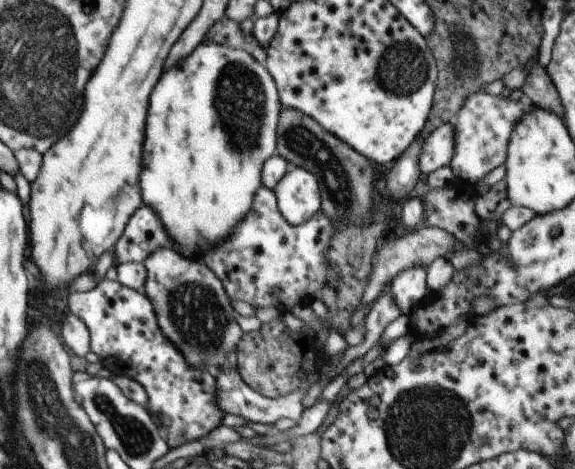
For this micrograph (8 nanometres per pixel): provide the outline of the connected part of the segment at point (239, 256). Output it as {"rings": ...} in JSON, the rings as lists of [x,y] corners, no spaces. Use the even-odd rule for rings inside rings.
{"rings":[[[262,186],[254,196],[253,209],[249,211],[244,221],[238,224],[234,235],[230,235],[230,239],[222,247],[218,245],[214,251],[210,251],[210,255],[204,255],[202,259],[218,279],[221,279],[232,301],[244,300],[254,307],[273,305],[281,313],[285,313],[296,305],[310,306],[313,300],[319,299],[319,291],[327,282],[329,263],[326,254],[336,230],[335,223],[321,211],[314,214],[306,223],[299,226],[290,225],[280,213],[274,190]]]}

